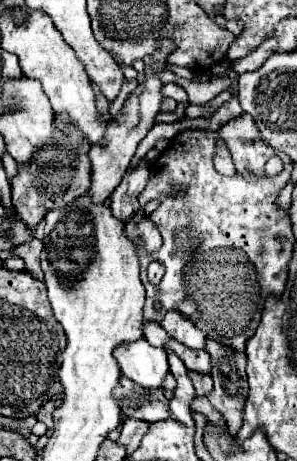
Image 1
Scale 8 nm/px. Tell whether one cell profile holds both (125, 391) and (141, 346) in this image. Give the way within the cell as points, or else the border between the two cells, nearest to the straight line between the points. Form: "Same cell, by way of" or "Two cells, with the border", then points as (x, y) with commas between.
Two cells, with the border (121, 375), (133, 380), (133, 383), (147, 388), (149, 391), (151, 389), (163, 389)

